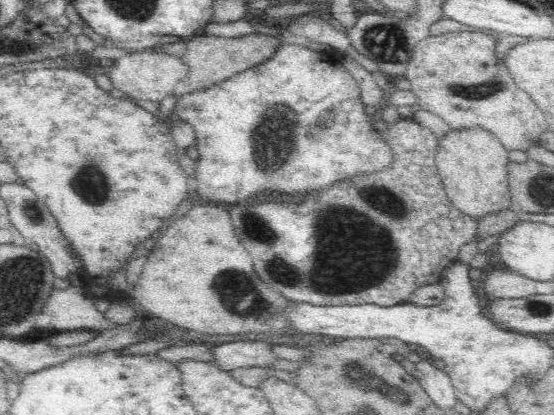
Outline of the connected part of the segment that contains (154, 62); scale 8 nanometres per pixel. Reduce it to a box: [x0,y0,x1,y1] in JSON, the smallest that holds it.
[104,51,187,101]

